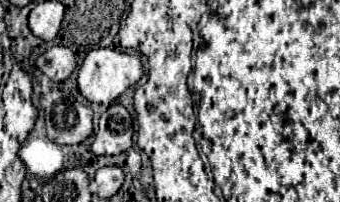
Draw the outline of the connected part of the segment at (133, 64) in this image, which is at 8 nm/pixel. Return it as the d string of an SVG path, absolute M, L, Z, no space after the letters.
M93 49L87 53L83 65L79 67L79 91L83 97L87 97L91 103L97 105L111 105L125 89L135 85L143 77L143 63L137 55L113 51L113 49Z

